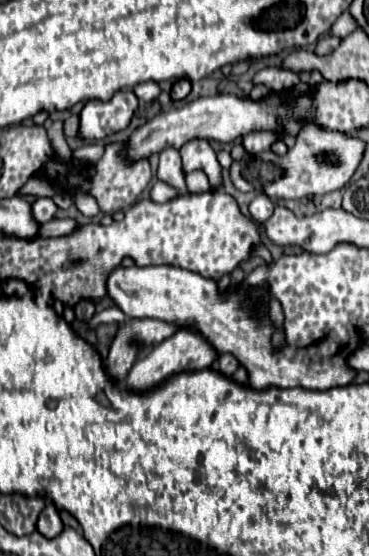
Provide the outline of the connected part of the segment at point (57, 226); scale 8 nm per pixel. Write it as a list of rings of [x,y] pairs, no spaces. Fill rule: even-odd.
[[[49,220],[39,226],[39,236],[41,238],[53,238],[53,236],[63,236],[67,232],[73,232],[77,224],[73,220]]]

